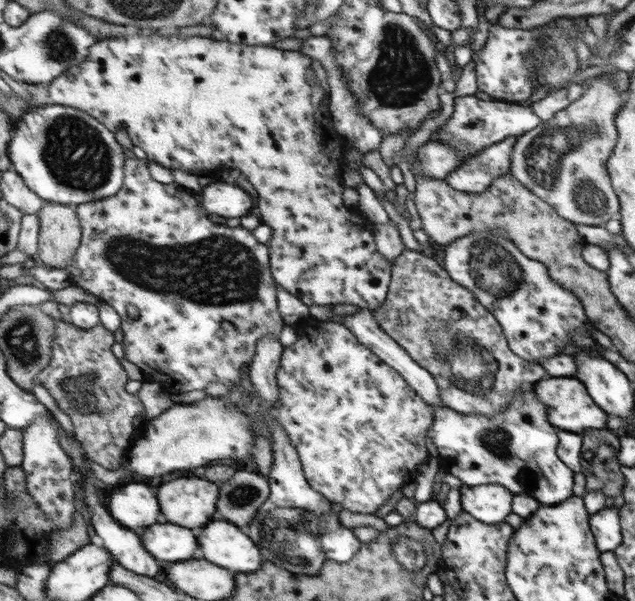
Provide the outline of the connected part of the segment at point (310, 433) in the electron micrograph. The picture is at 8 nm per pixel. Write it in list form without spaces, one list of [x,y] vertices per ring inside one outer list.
[[[306,320],[298,323],[297,334],[298,340],[291,346],[285,346],[284,355],[281,359],[281,368],[277,372],[276,383],[278,383],[278,402],[272,406],[270,413],[280,421],[280,425],[286,429],[292,445],[298,451],[302,469],[304,469],[305,476],[312,483],[312,487],[321,492],[326,499],[334,501],[334,503],[341,504],[344,509],[352,512],[360,512],[360,514],[376,514],[382,504],[386,504],[386,500],[400,489],[402,484],[412,482],[412,478],[416,478],[416,468],[418,464],[422,464],[428,458],[428,450],[426,450],[426,432],[429,432],[432,426],[432,412],[430,407],[410,387],[405,378],[397,372],[396,369],[391,368],[389,364],[381,360],[368,346],[364,345],[350,332],[344,324],[336,323],[334,321],[319,321]]]

